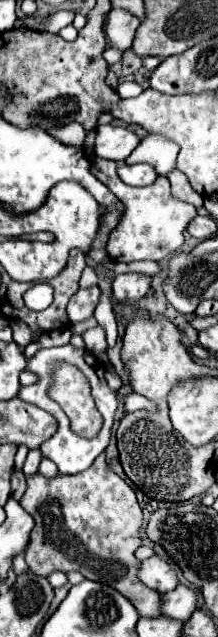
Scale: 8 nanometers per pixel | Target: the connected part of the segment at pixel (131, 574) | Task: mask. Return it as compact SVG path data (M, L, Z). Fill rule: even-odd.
M105 455L79 475L57 475L45 479L41 473L27 477L27 491L21 499L35 519L25 561L35 575L47 577L53 571L79 571L87 579L105 583L127 597L141 617L161 615L161 595L141 585L137 577L135 549L141 545L139 527L143 513L135 491L107 465Z

